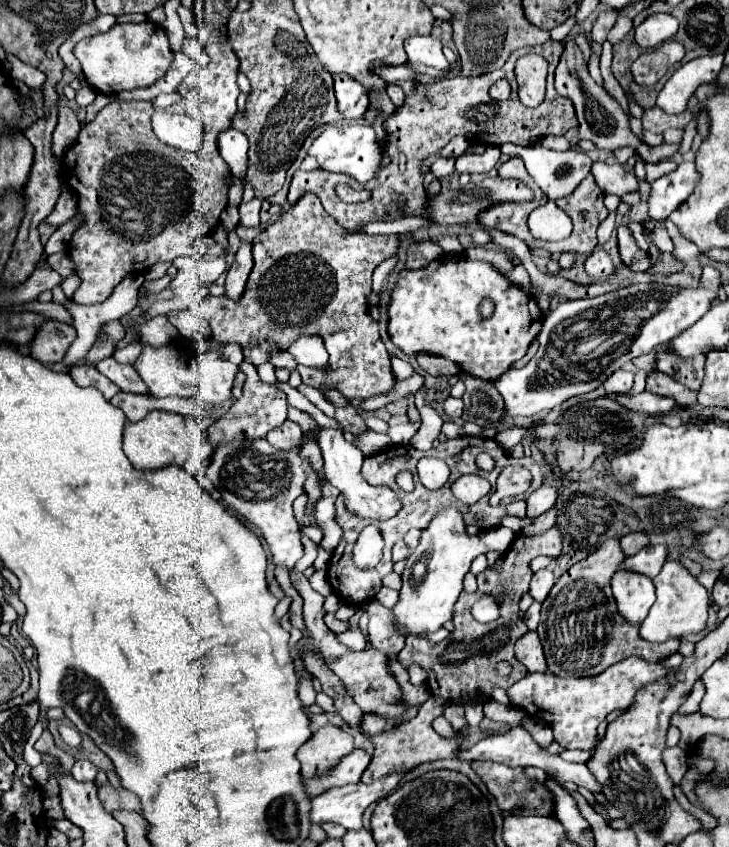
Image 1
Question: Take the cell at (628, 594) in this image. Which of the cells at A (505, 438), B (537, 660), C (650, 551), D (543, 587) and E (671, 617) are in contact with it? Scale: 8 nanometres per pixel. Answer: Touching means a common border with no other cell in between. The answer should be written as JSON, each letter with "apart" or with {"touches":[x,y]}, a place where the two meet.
{"A":"apart","B":"apart","C":{"touches":[636,572]},"D":"apart","E":{"touches":[652,603]}}

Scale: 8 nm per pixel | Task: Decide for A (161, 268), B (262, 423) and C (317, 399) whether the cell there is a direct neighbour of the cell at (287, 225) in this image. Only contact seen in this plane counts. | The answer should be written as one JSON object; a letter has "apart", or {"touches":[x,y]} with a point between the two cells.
{"A":"apart","B":{"touches":[249,362]},"C":{"touches":[312,386]}}

